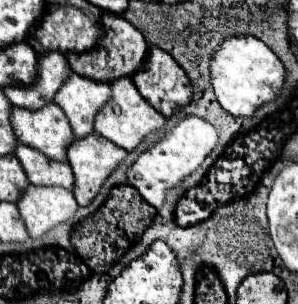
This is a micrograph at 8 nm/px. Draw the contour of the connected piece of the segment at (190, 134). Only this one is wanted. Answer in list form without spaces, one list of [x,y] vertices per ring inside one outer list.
[[[187,117],[177,127],[173,127],[169,135],[165,135],[159,143],[155,143],[149,151],[145,151],[133,163],[133,167],[127,171],[129,183],[141,193],[141,197],[149,205],[159,209],[163,205],[167,193],[171,189],[175,189],[175,185],[181,185],[183,179],[189,177],[191,173],[195,173],[195,169],[209,157],[209,153],[217,145],[217,139],[219,137],[211,123],[207,123],[199,117]]]

